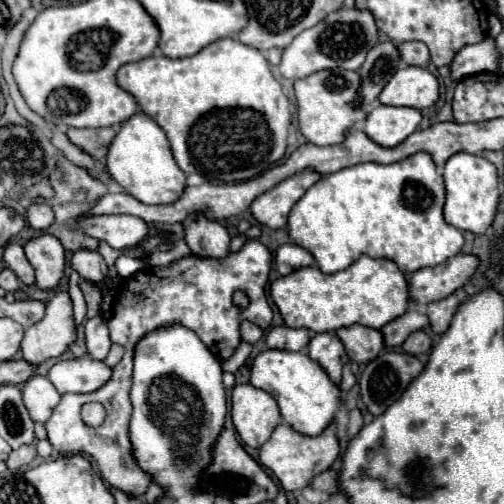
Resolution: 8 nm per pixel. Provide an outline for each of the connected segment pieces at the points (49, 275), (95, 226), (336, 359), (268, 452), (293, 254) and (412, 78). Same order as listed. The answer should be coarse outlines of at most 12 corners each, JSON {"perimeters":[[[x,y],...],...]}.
{"perimeters":[[[58,238],[30,240],[26,258],[40,290],[56,290],[66,270]],[[90,216],[76,224],[116,250],[138,248],[150,226],[134,216]],[[316,334],[308,356],[340,384],[346,356],[344,344],[332,334]],[[280,424],[260,462],[302,490],[340,454],[334,424],[310,438]],[[296,244],[276,250],[276,270],[286,276],[312,266],[314,256]],[[396,70],[378,98],[422,110],[438,102],[430,70]]]}

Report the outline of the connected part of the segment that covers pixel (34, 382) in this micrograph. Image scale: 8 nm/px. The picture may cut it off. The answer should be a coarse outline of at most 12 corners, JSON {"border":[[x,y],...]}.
{"border":[[46,376],[24,384],[24,404],[44,424],[60,394]]}

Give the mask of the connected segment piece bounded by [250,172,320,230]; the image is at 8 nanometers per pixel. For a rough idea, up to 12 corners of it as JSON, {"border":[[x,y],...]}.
{"border":[[300,172],[250,204],[252,218],[284,228],[292,206],[318,180]]}

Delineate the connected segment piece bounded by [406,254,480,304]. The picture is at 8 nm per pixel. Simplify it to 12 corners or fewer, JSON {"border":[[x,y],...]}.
{"border":[[458,254],[406,274],[410,300],[430,304],[470,280],[480,260]]}

